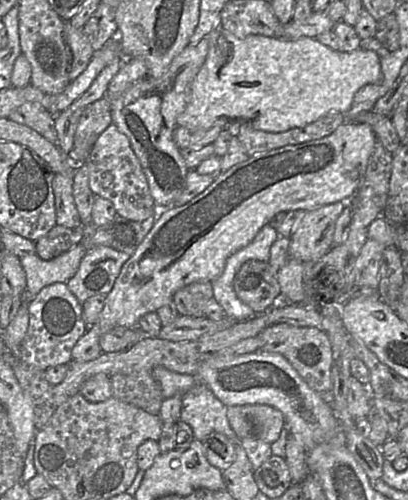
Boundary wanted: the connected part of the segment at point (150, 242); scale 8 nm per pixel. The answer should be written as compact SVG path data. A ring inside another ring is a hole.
M346 121L332 134L321 139L257 153L227 171L218 173L202 193L187 203L159 210L152 228L123 264L112 290L107 294L98 320L88 327L74 345L72 360L88 362L98 358L102 353L99 341L104 333L115 327L138 326L142 316L156 312L171 302L174 294L188 284L213 282L223 272L228 257L247 246L277 213L309 211L352 199L363 181L376 141L376 134L369 124Z

